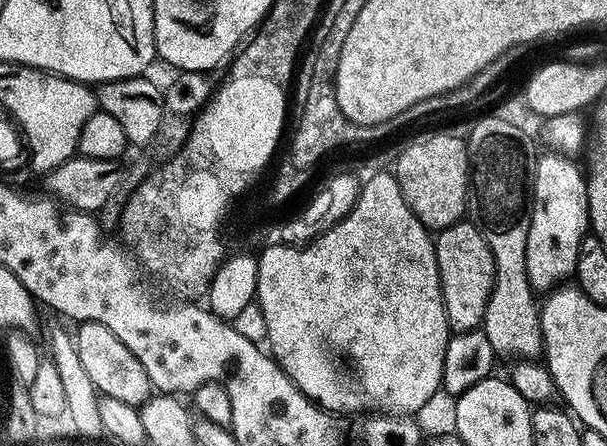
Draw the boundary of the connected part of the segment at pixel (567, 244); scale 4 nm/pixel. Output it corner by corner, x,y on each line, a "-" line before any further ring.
546,154
533,164
533,179
529,207
531,209
531,225
529,238
525,242
525,270
527,281
532,289
554,290
564,283
563,280
575,271
575,263
581,250
583,237
589,232
589,213
587,210
587,182
582,167
574,164
567,154

